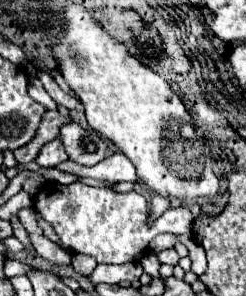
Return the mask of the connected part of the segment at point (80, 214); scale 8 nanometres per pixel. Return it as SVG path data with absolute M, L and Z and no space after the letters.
M44 184L34 196L34 208L48 220L60 238L64 248L76 254L92 256L98 264L126 264L142 260L148 252L148 244L158 234L192 234L194 216L186 206L168 208L152 228L146 226L148 204L138 192L118 194L108 188L94 188L84 184Z

